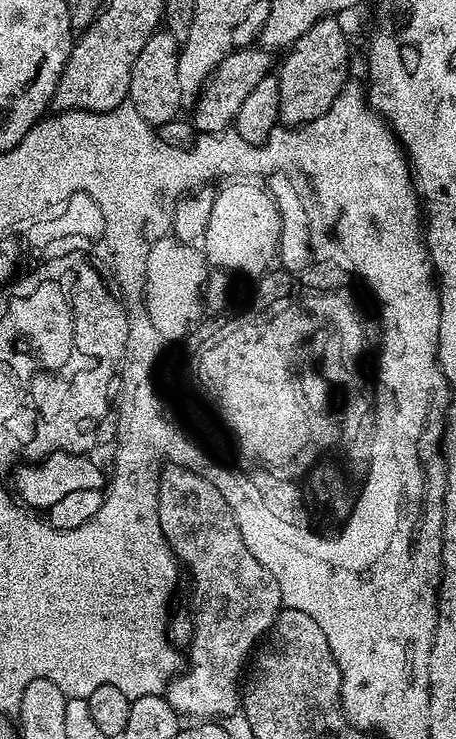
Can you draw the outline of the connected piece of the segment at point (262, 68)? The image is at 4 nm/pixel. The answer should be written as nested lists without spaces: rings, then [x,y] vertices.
[[[263,46],[238,48],[212,71],[211,78],[206,81],[196,103],[190,108],[190,119],[197,133],[219,134],[235,121],[238,109],[250,95],[250,90],[254,90],[254,86],[258,86],[258,82],[262,82],[262,78],[266,78],[273,71],[272,56],[273,53]]]

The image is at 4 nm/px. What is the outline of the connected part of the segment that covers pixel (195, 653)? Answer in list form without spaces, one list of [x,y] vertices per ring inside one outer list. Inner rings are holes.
[[[180,468],[176,472],[164,472],[164,494],[157,506],[162,532],[177,561],[185,569],[188,567],[196,591],[192,600],[192,645],[188,652],[186,648],[186,667],[169,679],[166,695],[170,706],[181,717],[196,716],[192,718],[200,722],[216,722],[237,711],[242,700],[240,671],[272,629],[282,605],[274,574],[250,554],[250,546],[244,540],[236,538],[241,544],[238,548],[228,548],[226,556],[222,554],[226,550],[216,546],[216,534],[196,534],[194,526],[202,520],[200,481],[192,472],[180,472]],[[204,538],[210,548],[204,548]]]

